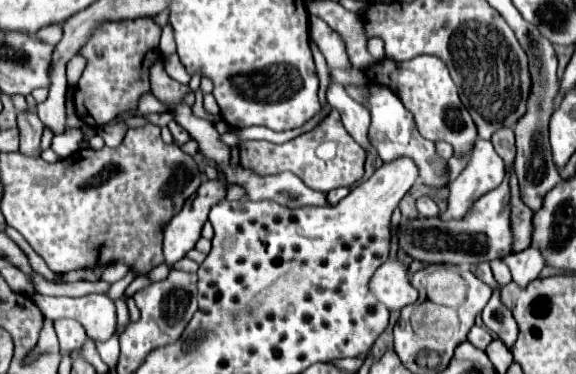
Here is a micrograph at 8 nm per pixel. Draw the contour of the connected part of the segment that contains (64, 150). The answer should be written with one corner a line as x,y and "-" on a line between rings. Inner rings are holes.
66,127
66,131
62,135
54,135
52,139
52,149
60,155
60,157
68,157
78,149
78,143
83,140
83,131
74,129
74,127

